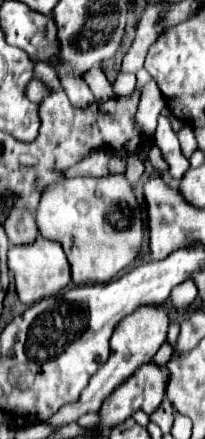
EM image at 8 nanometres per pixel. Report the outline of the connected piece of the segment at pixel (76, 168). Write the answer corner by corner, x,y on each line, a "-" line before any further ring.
95,151
87,159
79,161
71,169
67,169
67,173
63,173
63,177
65,179
69,179
69,177
105,177
105,175
109,175
109,171
107,171
109,157
111,157
109,151

